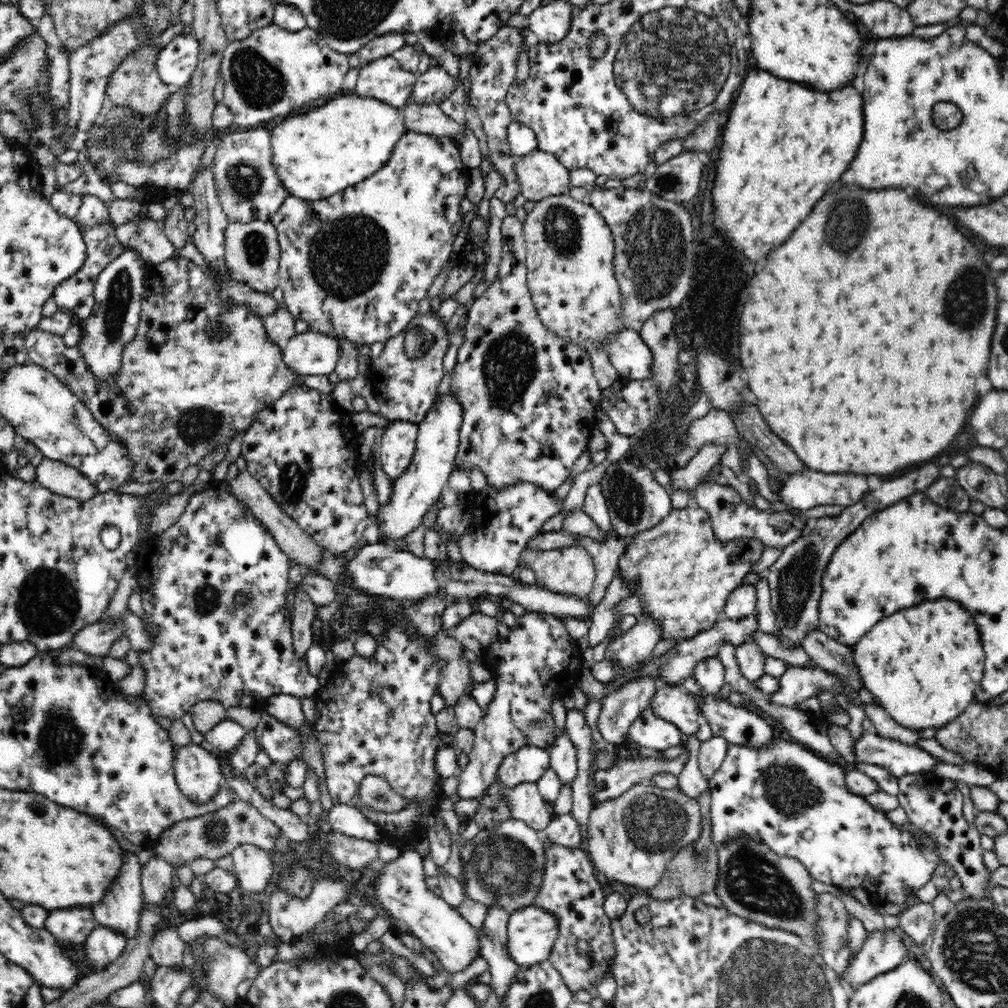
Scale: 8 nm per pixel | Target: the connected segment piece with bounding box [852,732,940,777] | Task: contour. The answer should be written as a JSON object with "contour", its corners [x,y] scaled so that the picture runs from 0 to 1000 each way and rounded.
{"contour":[[[858,726],[853,732],[847,732],[845,746],[849,756],[875,760],[889,771],[922,766],[929,757],[933,757],[933,754],[909,739],[878,732],[870,727]]]}

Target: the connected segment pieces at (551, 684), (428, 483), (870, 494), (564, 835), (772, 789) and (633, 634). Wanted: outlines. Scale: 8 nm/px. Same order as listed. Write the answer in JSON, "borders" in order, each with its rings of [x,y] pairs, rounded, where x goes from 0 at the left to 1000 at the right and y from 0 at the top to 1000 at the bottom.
{"borders":[[[[534,607],[518,608],[513,611],[512,619],[506,623],[502,631],[495,631],[494,627],[490,635],[483,640],[478,649],[478,657],[488,667],[491,679],[490,692],[484,698],[478,714],[469,722],[469,739],[464,746],[465,755],[458,768],[454,771],[454,785],[456,792],[472,792],[490,778],[493,764],[498,755],[505,748],[514,746],[516,742],[532,741],[546,748],[552,730],[552,714],[548,708],[550,694],[556,692],[562,687],[563,679],[552,679],[552,673],[556,671],[558,663],[577,663],[577,651],[575,645],[571,647],[572,640],[564,625],[558,616],[543,613]]],[[[446,391],[434,395],[421,417],[416,420],[414,442],[407,460],[397,472],[387,477],[384,497],[377,500],[372,516],[377,528],[374,538],[396,545],[399,536],[403,536],[405,530],[419,521],[423,508],[437,494],[438,484],[451,466],[457,419],[457,405],[452,396]]],[[[923,458],[913,466],[901,468],[889,476],[875,478],[873,484],[861,486],[850,497],[838,502],[831,512],[821,511],[812,515],[810,523],[802,530],[789,536],[786,540],[776,544],[776,551],[764,562],[759,568],[763,587],[765,588],[765,603],[771,612],[771,619],[775,623],[772,636],[776,641],[784,643],[794,642],[796,635],[802,627],[812,624],[812,599],[815,589],[815,571],[817,563],[823,557],[827,545],[837,536],[851,521],[867,507],[876,505],[887,497],[899,494],[904,490],[916,488],[925,482],[933,474],[933,460]]],[[[566,807],[556,809],[535,822],[525,818],[521,813],[506,810],[474,825],[474,835],[462,859],[474,871],[474,877],[478,877],[482,885],[494,887],[486,889],[491,899],[508,908],[509,905],[533,897],[541,876],[542,845],[550,840],[577,841],[575,825],[575,817]]],[[[770,732],[760,744],[724,737],[718,756],[702,774],[705,836],[714,843],[737,832],[752,834],[772,849],[792,853],[806,872],[837,881],[857,881],[865,888],[866,898],[897,897],[923,874],[933,855],[923,839],[909,837],[905,827],[881,813],[880,806],[867,804],[856,790],[843,786],[838,781],[839,763],[788,734]]],[[[637,609],[632,612],[630,621],[618,629],[615,634],[605,637],[600,653],[608,661],[620,662],[643,652],[655,635],[658,635],[659,623],[647,610]]]]}

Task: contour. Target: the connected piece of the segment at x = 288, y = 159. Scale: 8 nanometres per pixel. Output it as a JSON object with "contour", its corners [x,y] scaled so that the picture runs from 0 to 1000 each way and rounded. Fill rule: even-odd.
{"contour":[[[347,93],[282,117],[280,121],[275,121],[271,128],[267,128],[268,161],[272,164],[273,174],[286,189],[287,194],[306,200],[325,196],[333,190],[339,190],[345,185],[355,183],[357,179],[370,174],[383,163],[396,137],[405,130],[399,109],[400,107],[387,106],[387,103],[376,102],[373,98]]]}

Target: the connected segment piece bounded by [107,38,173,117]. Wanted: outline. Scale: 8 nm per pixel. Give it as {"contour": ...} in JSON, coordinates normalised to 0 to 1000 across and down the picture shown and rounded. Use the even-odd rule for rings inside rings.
{"contour":[[[153,38],[143,44],[139,50],[135,50],[133,54],[129,54],[119,67],[113,71],[106,93],[109,99],[117,107],[129,107],[133,110],[134,115],[155,115],[159,109],[166,103],[167,97],[170,95],[172,88],[162,83],[154,68],[154,60],[159,47],[153,47]]]}

